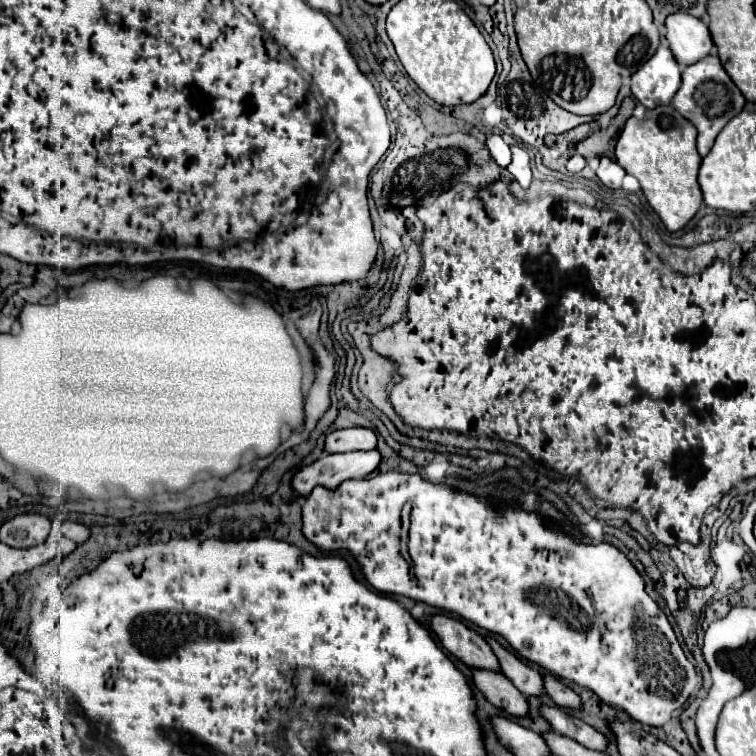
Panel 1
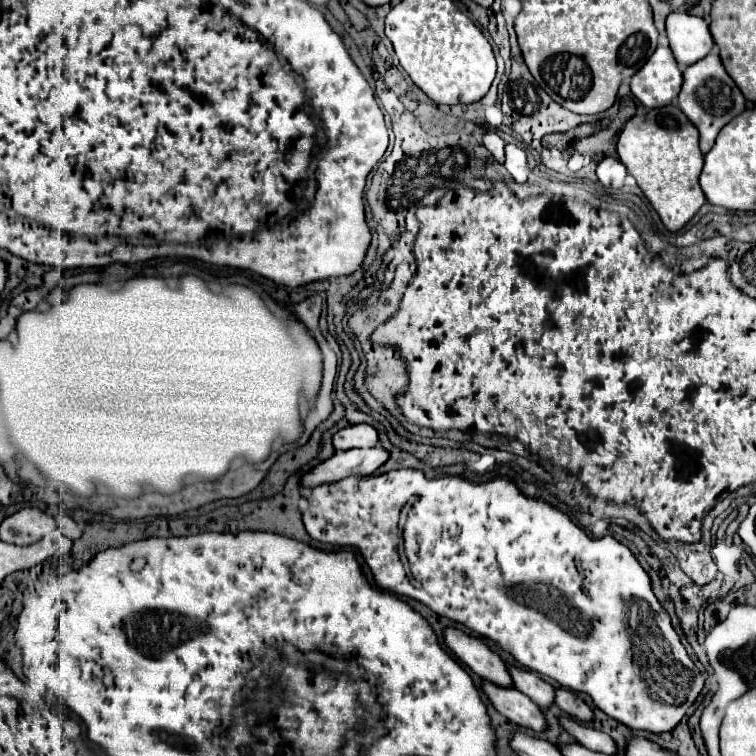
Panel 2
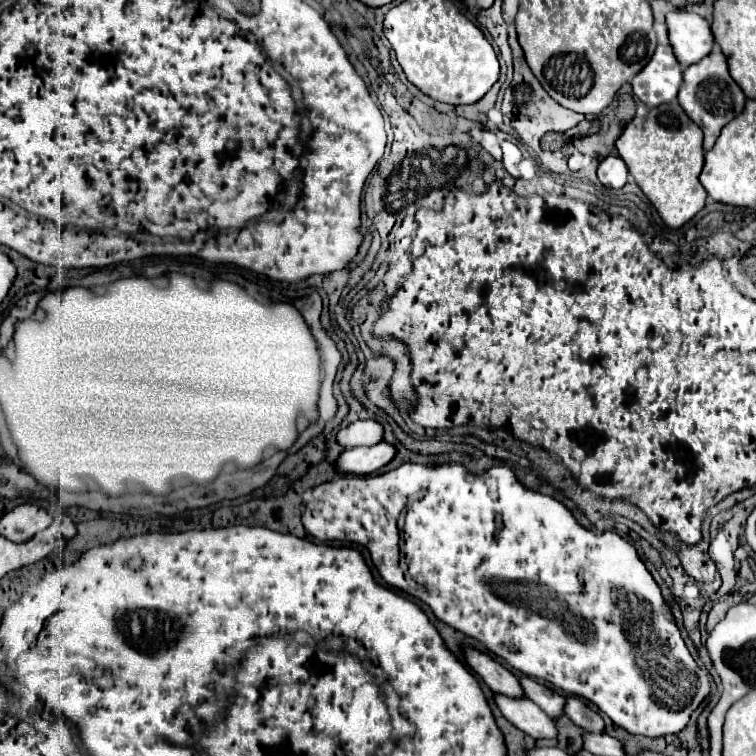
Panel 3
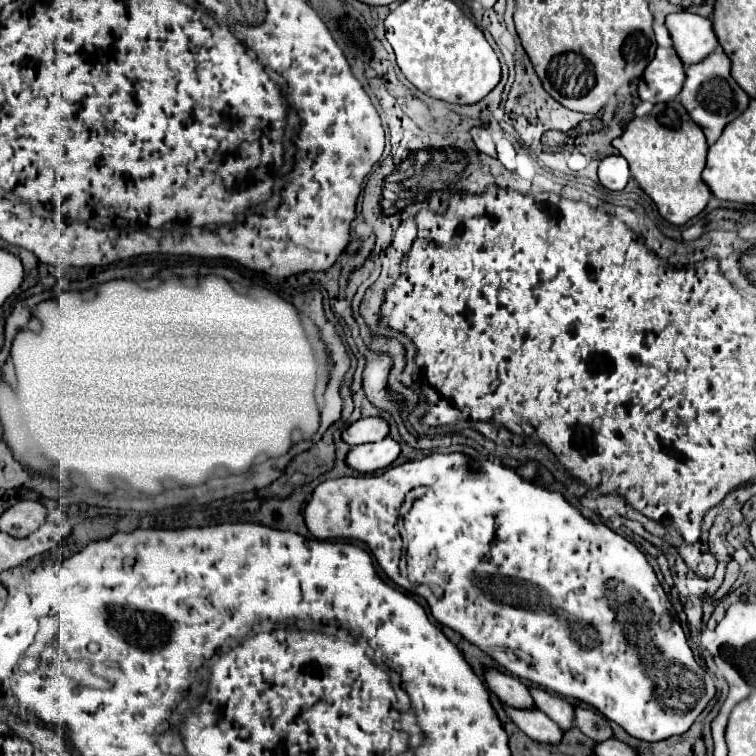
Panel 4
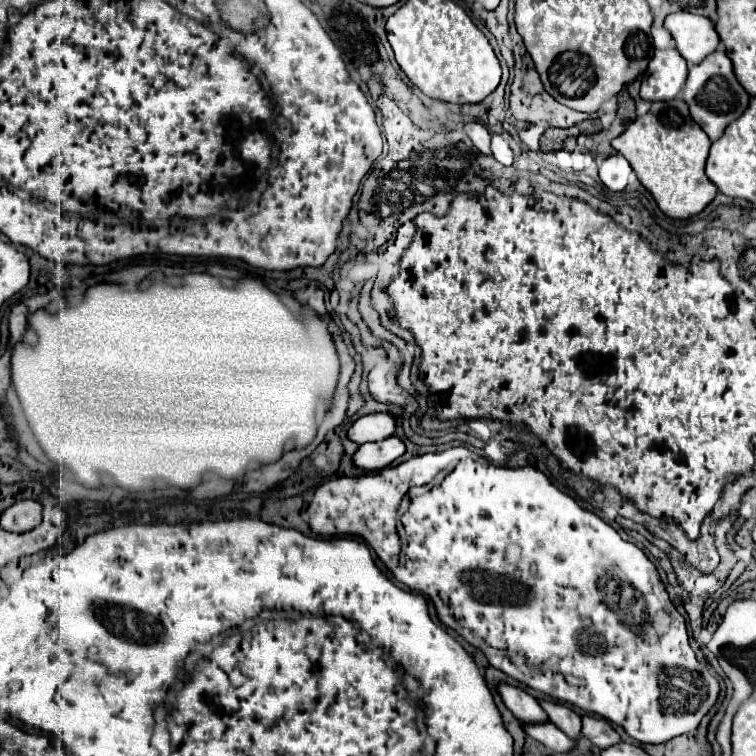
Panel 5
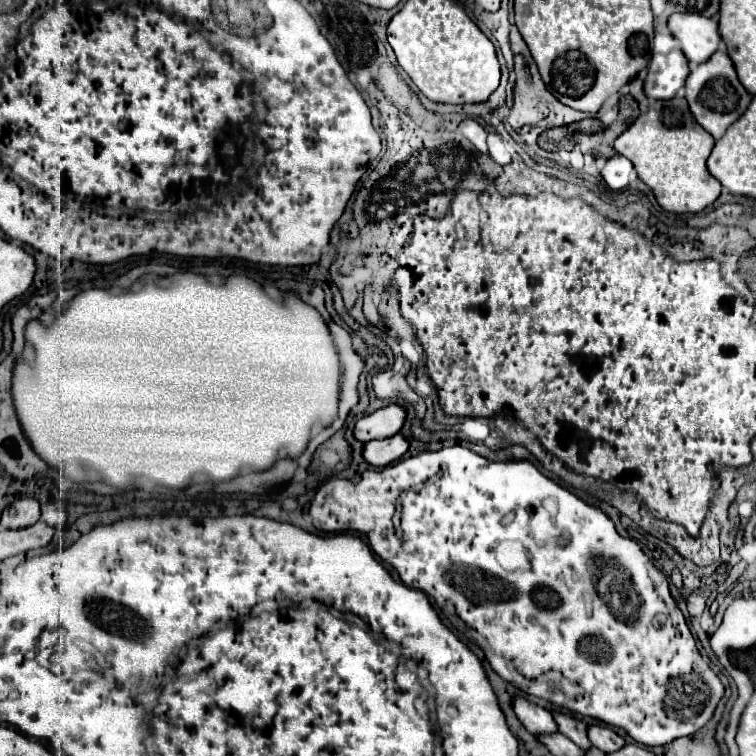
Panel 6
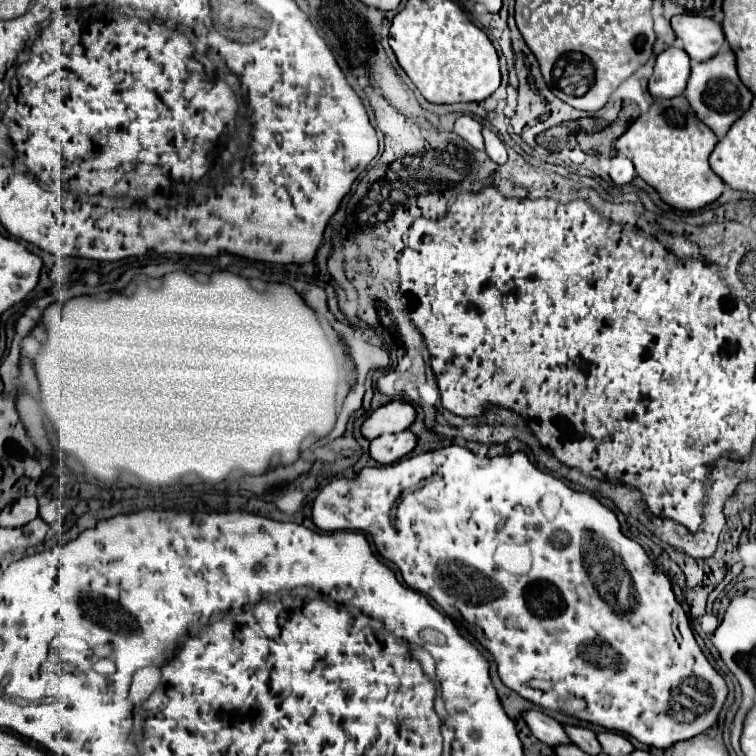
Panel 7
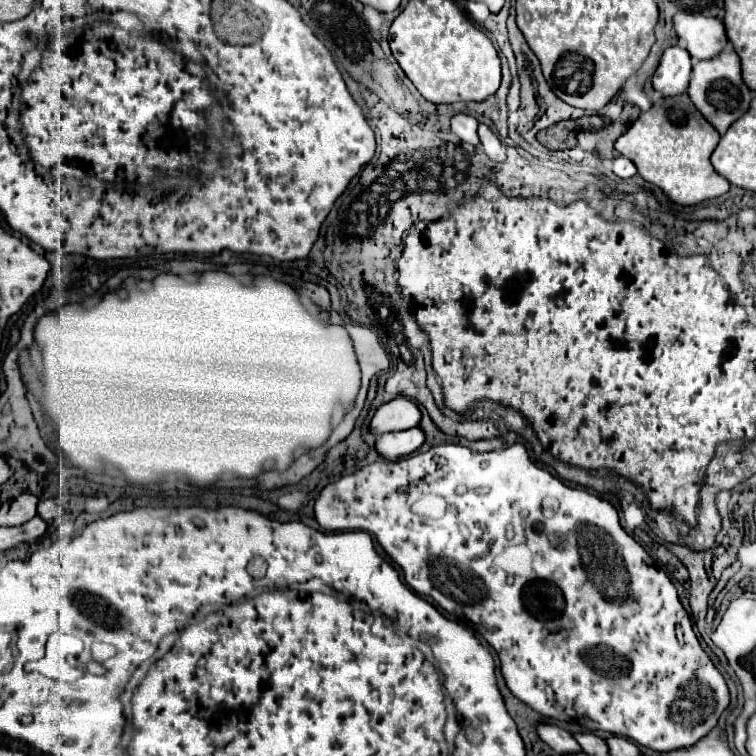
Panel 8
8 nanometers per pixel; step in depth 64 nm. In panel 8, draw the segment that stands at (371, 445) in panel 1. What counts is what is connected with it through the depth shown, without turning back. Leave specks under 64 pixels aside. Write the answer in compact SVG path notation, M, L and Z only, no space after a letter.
M398 396L398 398L382 404L374 412L372 422L370 422L370 432L374 436L380 436L384 432L398 432L398 430L414 428L414 426L418 426L418 422L420 422L418 406L412 400Z

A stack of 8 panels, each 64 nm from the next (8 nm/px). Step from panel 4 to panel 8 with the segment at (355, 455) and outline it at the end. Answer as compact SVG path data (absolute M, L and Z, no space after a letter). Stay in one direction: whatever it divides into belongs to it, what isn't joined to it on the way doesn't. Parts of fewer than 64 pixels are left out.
M410 428L402 432L388 432L378 436L376 452L386 460L398 460L412 454L424 444L424 432L420 428Z

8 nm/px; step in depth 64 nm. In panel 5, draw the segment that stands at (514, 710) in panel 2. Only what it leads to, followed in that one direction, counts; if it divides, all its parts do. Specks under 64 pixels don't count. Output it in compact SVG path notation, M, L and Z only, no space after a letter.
M548 722L548 724L522 724L522 726L528 736L538 740L540 744L544 744L552 752L568 752L574 746L574 742L560 728L556 728L556 724L552 724L552 722Z

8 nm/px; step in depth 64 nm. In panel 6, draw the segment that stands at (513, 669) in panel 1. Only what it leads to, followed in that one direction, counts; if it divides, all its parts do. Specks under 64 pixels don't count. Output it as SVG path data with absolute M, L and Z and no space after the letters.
M552 712L552 716L554 716L556 724L558 724L558 730L564 736L568 736L570 740L574 740L582 750L588 750L592 746L588 736L586 736L586 724L582 720L578 720L578 718L574 718L574 716L566 714L566 712Z

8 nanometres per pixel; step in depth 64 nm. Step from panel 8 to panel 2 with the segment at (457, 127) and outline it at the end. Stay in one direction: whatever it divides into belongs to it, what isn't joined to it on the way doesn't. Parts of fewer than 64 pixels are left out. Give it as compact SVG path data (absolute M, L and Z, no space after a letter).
M486 132L486 134L484 134L484 146L490 150L490 154L492 154L500 164L504 164L504 160L506 160L506 152L504 152L506 142L504 142L496 132Z

